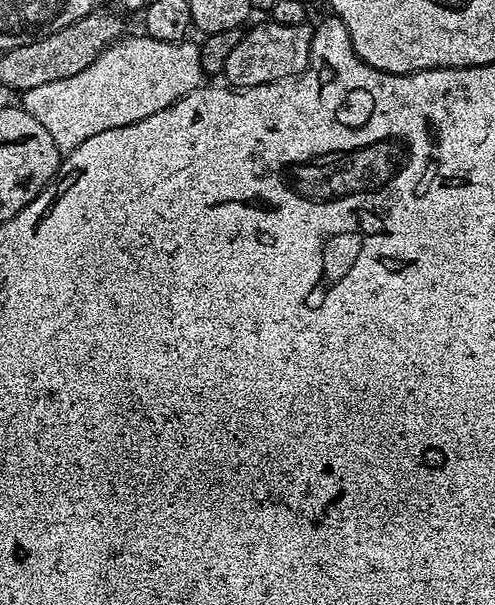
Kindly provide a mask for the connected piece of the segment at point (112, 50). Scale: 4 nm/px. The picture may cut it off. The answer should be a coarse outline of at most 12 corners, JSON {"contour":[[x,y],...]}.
{"contour":[[123,36],[21,94],[58,150],[203,88],[192,41]]}

